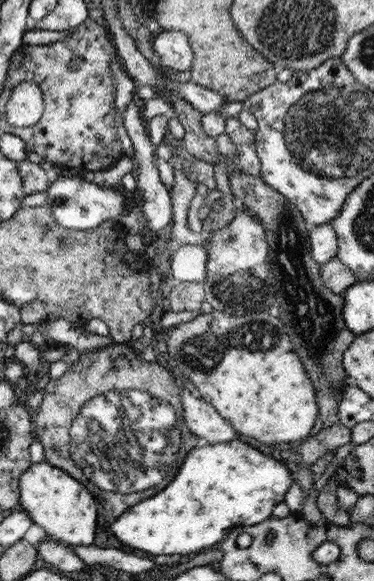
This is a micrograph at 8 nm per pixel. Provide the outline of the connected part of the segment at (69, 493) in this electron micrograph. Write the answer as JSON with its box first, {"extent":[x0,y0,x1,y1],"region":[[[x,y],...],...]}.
{"extent":[18,463,96,545],"region":[[[30,463],[28,469],[20,473],[18,481],[19,509],[24,510],[32,523],[44,529],[54,541],[71,545],[90,545],[96,533],[96,500],[86,485],[76,481],[65,471],[46,463]]]}

